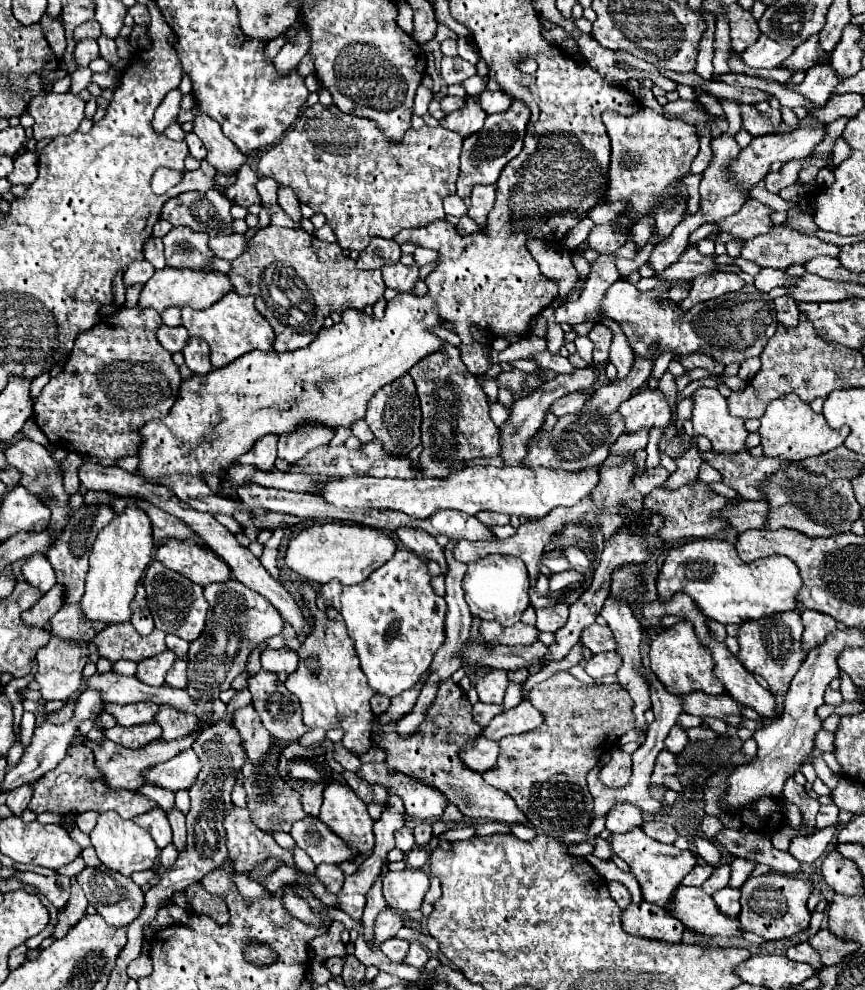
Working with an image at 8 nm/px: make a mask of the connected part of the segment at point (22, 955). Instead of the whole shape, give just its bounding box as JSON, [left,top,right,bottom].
[8,943,26,971]

